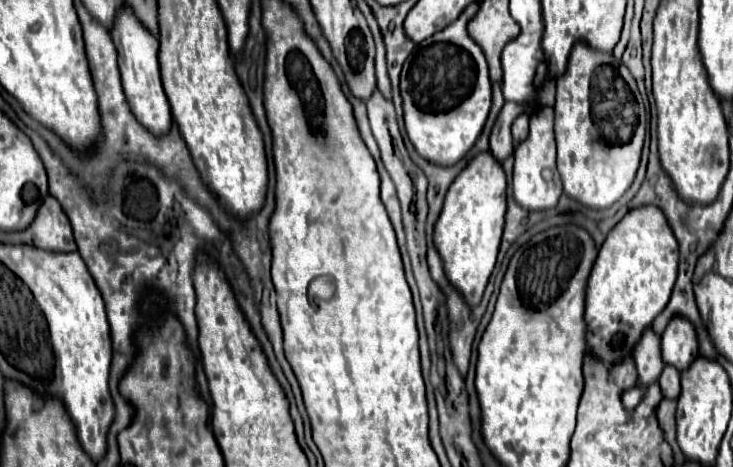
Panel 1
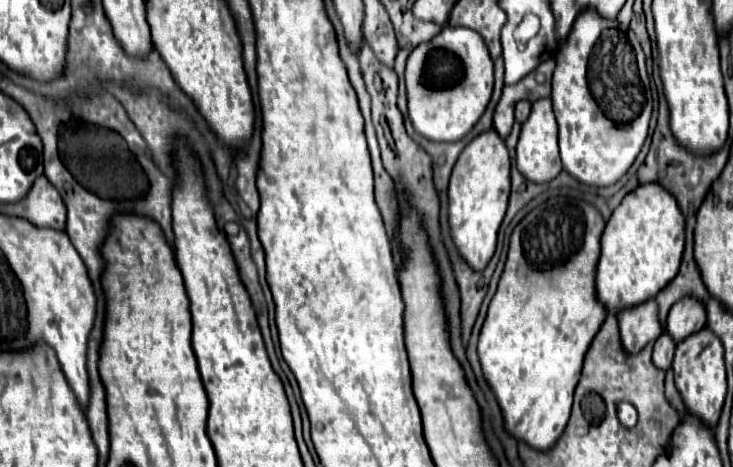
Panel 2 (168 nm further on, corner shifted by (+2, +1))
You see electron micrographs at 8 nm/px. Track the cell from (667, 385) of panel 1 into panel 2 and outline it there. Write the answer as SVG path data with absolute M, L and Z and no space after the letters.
M664 330L664 332L660 334L660 338L656 340L656 344L654 344L654 354L652 354L654 364L656 364L658 368L662 368L662 370L668 370L668 368L672 366L674 348L676 348L674 338Z

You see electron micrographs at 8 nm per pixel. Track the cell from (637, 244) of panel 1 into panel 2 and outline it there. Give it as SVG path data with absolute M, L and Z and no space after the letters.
M646 182L642 186L636 186L632 192L624 196L624 200L612 212L604 228L602 256L596 274L598 298L604 302L608 312L616 314L616 310L622 310L626 306L636 306L640 302L654 298L678 274L684 252L684 226L686 220L680 214L680 206L676 206L676 198L672 198L672 194L664 190L664 186L656 186L656 182Z

